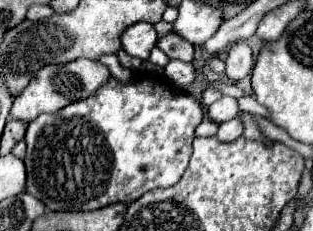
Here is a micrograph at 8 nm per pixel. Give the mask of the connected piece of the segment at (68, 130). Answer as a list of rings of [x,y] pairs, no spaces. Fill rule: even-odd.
[[[135,75],[127,83],[121,83],[115,77],[111,77],[111,81],[105,83],[101,89],[97,89],[97,93],[93,93],[89,99],[67,105],[65,109],[61,109],[57,113],[41,113],[41,117],[37,117],[29,123],[27,133],[25,133],[25,143],[27,143],[27,153],[25,153],[27,193],[37,197],[39,201],[43,201],[45,207],[51,209],[51,211],[93,211],[93,209],[101,209],[101,207],[111,205],[111,203],[133,203],[143,193],[147,193],[149,189],[155,189],[155,187],[171,187],[181,179],[181,175],[183,175],[183,171],[189,163],[195,127],[203,121],[203,117],[205,117],[205,109],[195,95],[175,89],[169,81],[165,81],[159,75],[157,75],[157,79],[147,77],[147,75]]]

